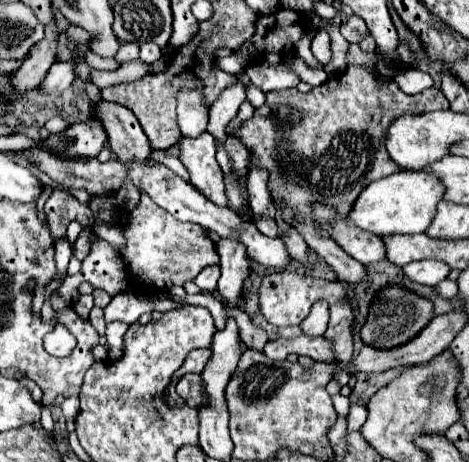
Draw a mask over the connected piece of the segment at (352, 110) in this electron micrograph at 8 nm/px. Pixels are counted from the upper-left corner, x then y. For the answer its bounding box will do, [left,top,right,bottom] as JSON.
[232,64,448,238]

